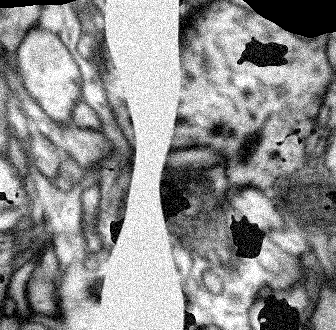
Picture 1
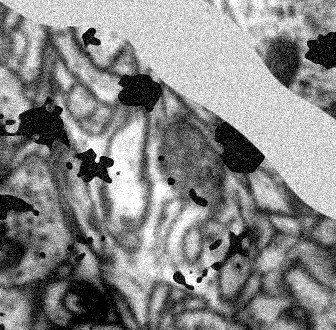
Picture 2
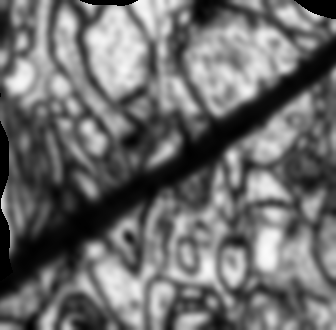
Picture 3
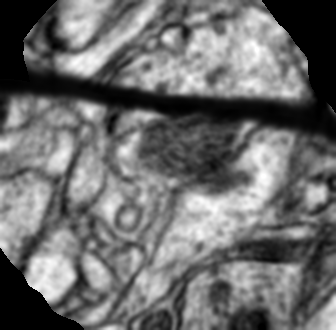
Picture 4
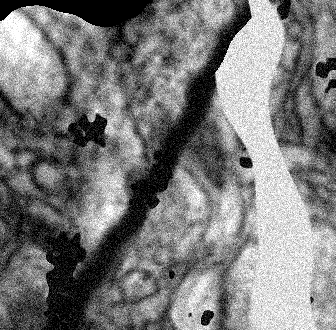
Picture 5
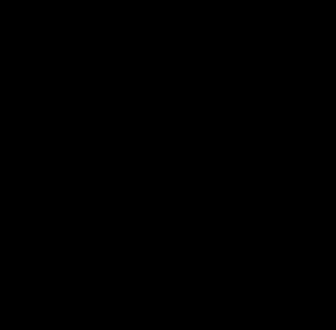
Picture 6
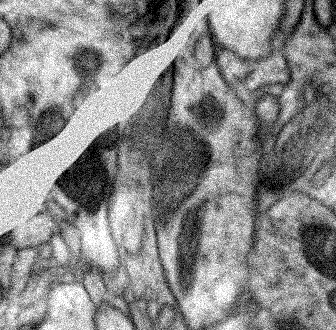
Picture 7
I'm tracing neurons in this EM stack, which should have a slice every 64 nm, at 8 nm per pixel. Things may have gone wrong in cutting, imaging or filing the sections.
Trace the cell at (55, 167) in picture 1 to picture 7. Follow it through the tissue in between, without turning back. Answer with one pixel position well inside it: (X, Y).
(267, 110)

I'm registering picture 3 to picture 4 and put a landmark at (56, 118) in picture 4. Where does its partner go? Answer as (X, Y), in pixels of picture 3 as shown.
(288, 228)

